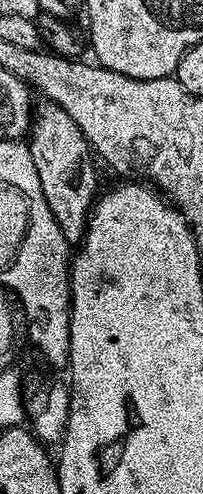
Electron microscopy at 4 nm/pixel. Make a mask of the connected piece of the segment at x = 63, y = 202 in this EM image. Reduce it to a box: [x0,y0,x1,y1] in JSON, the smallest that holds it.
[26,103,98,246]

